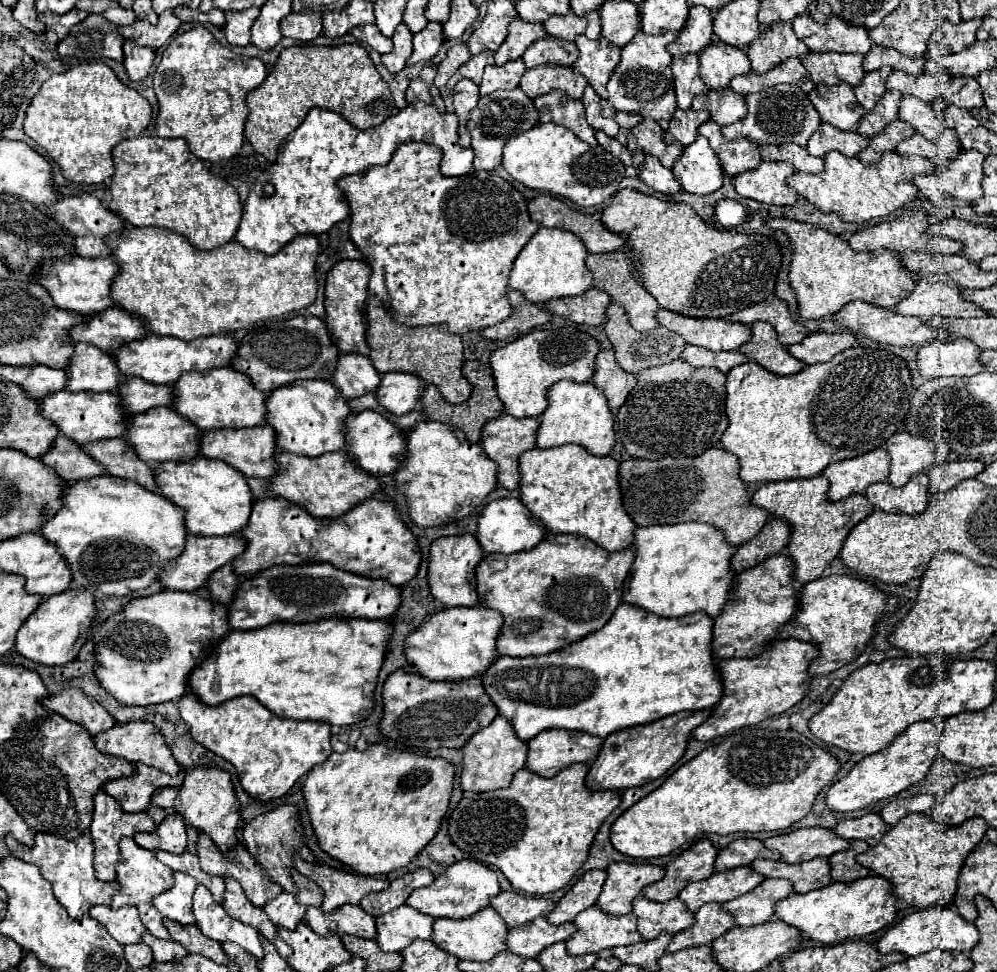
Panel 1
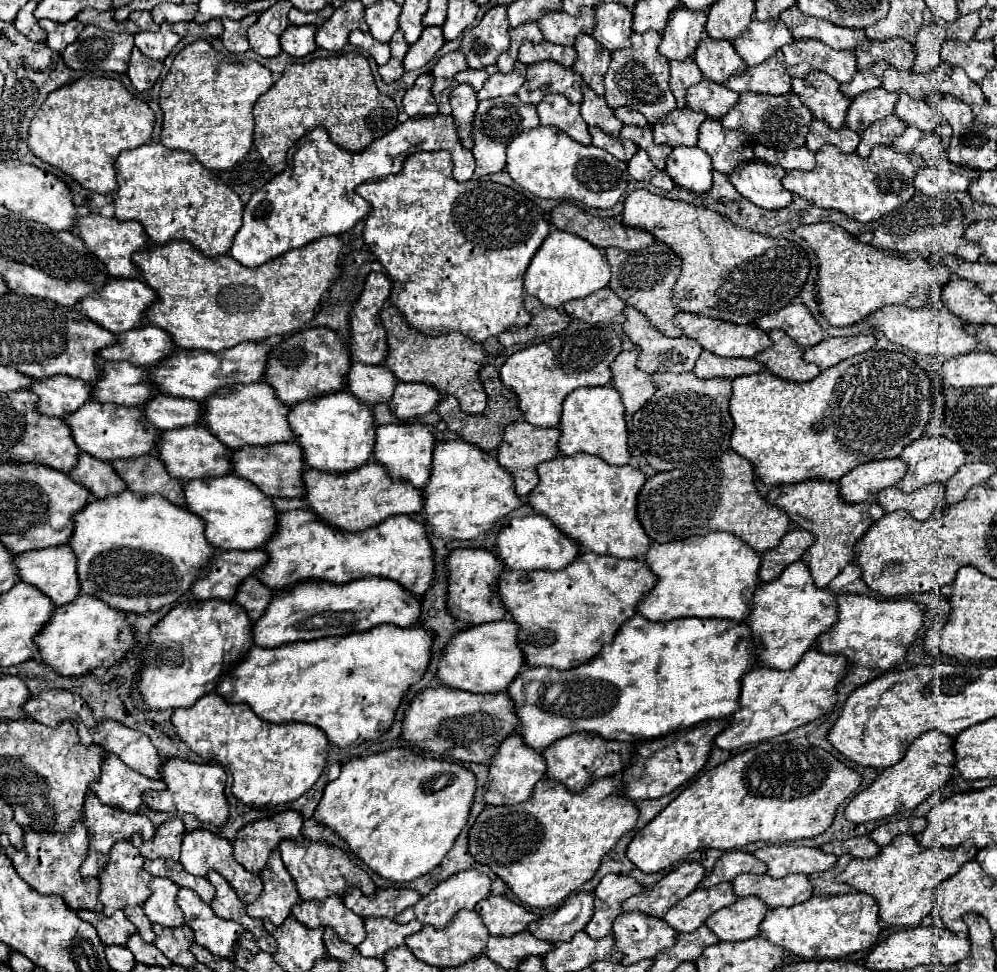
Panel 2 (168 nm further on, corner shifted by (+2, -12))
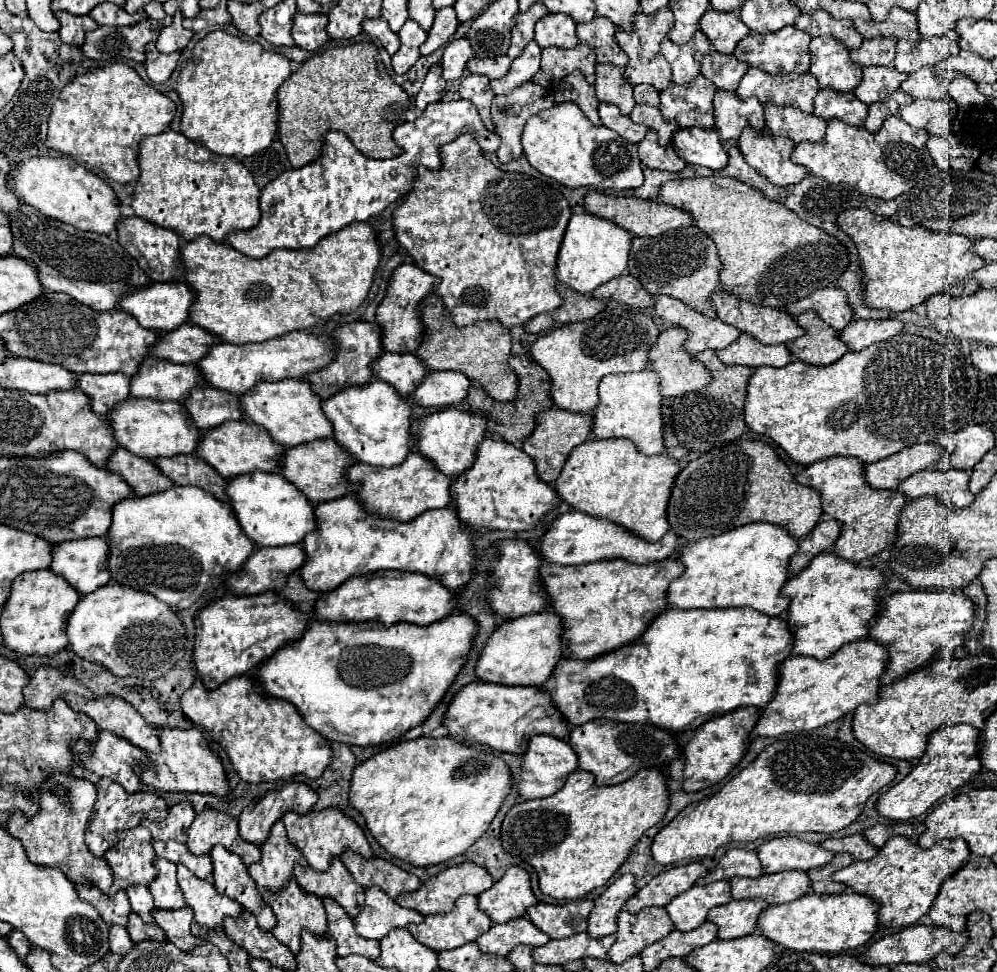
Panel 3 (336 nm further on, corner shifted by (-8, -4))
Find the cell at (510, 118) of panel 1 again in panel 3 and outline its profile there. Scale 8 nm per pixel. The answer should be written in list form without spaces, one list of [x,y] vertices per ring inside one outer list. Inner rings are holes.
[[[523,82],[519,88],[515,88],[511,94],[503,94],[503,96],[495,96],[493,104],[491,104],[491,120],[495,124],[495,134],[501,140],[501,146],[497,150],[497,158],[501,164],[507,164],[511,160],[517,160],[523,154],[523,146],[521,146],[521,132],[525,122],[535,116],[537,112],[551,108],[553,106],[553,92],[541,86],[535,86],[533,82]]]

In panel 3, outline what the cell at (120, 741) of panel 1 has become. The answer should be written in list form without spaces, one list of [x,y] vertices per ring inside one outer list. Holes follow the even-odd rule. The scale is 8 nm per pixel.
[[[67,694],[63,698],[71,708],[77,708],[79,712],[91,716],[101,730],[113,732],[145,752],[161,752],[157,728],[147,724],[145,718],[137,714],[137,710],[133,710],[127,702],[123,702],[123,698],[103,696],[87,700],[77,694]]]

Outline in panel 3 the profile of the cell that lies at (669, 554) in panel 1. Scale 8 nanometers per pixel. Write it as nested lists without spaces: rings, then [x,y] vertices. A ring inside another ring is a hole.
[[[745,524],[719,536],[699,538],[679,548],[679,560],[685,570],[669,584],[669,608],[755,608],[767,616],[781,616],[789,602],[781,596],[781,586],[787,582],[787,562],[797,550],[787,530],[775,524]]]

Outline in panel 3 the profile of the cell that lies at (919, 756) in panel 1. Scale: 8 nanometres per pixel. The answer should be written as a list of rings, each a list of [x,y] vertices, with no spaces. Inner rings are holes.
[[[945,724],[931,732],[927,752],[919,758],[917,766],[913,766],[913,770],[901,782],[893,784],[887,792],[879,796],[875,804],[877,812],[891,820],[917,818],[927,812],[939,798],[963,786],[981,770],[981,762],[977,758],[977,738],[979,730],[967,724]]]

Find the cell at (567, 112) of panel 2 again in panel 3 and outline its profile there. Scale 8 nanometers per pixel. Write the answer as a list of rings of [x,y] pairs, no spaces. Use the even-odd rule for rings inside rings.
[[[579,72],[569,74],[559,84],[559,88],[555,92],[555,104],[563,104],[563,102],[577,104],[593,126],[601,126],[601,120],[599,120],[599,114],[597,114],[599,102],[595,98],[595,88],[585,82],[583,74],[579,74]]]

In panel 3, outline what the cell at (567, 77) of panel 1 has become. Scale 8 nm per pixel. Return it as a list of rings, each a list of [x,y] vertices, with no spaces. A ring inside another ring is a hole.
[[[577,44],[571,50],[563,48],[545,48],[541,56],[541,70],[533,76],[531,82],[553,88],[557,82],[561,82],[571,72],[579,70],[583,72],[585,80],[589,84],[595,82],[595,52],[589,50],[587,44]]]

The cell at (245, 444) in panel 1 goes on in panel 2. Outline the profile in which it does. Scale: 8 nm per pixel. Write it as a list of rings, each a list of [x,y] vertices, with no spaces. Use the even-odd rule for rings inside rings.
[[[295,442],[273,444],[265,448],[245,446],[241,450],[235,450],[233,470],[235,474],[241,474],[249,482],[253,482],[267,496],[277,496],[277,498],[303,498],[305,496],[303,472],[307,470],[307,466],[305,466],[305,456],[301,454],[301,448]]]

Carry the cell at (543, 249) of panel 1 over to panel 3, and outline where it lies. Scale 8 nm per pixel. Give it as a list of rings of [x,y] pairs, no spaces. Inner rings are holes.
[[[585,212],[573,214],[557,254],[557,268],[555,268],[557,280],[579,294],[591,294],[597,286],[623,274],[623,270],[627,268],[631,240],[633,236],[627,230],[607,220],[601,220]]]

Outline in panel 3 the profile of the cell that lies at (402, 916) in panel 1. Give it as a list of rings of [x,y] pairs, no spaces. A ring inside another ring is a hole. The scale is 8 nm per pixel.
[[[365,890],[365,908],[353,922],[355,932],[369,940],[381,940],[395,928],[405,928],[409,924],[421,924],[423,916],[415,910],[401,908],[383,890]]]

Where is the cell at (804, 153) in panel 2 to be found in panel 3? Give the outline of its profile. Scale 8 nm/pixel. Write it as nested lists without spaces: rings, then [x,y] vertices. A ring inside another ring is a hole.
[[[765,106],[765,124],[769,128],[769,134],[789,138],[795,144],[823,142],[827,126],[827,122],[815,118],[815,114],[803,114],[789,106]]]

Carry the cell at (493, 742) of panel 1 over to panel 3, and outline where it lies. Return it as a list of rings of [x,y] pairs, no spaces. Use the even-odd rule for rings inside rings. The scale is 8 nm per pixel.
[[[535,734],[527,744],[527,752],[523,754],[521,776],[519,776],[519,784],[515,788],[523,800],[547,798],[563,786],[567,774],[573,772],[575,768],[577,768],[577,756],[567,742],[547,736],[547,734]]]

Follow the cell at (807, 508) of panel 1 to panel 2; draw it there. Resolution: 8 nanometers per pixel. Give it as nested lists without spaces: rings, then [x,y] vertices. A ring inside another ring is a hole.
[[[807,480],[801,484],[783,484],[775,486],[767,502],[773,506],[779,506],[789,514],[795,526],[809,530],[815,534],[813,546],[809,552],[809,570],[813,574],[813,580],[819,588],[827,588],[827,584],[855,558],[855,546],[863,538],[863,534],[875,524],[879,518],[883,518],[885,510],[877,502],[865,502],[865,504],[849,504],[839,494],[839,484],[833,480]]]

